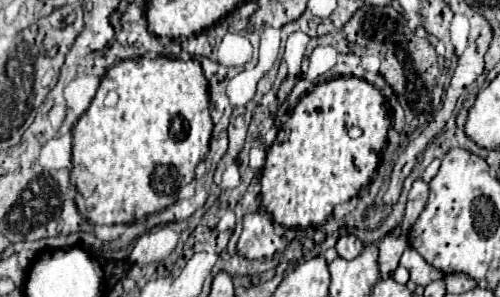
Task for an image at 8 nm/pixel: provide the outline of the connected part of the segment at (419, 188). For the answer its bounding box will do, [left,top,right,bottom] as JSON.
[400,180,428,238]

